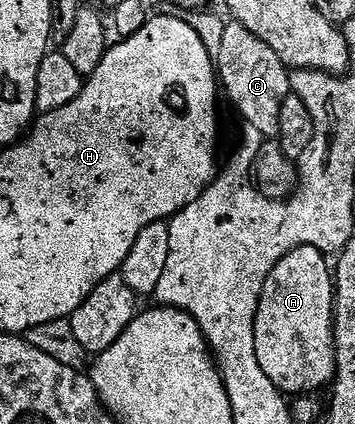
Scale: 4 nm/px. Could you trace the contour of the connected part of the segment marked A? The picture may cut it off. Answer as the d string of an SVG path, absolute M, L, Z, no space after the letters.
M297 247L289 251L268 273L254 322L256 361L264 369L264 377L272 381L287 397L306 397L318 393L336 374L334 362L334 277L327 256L314 247Z

